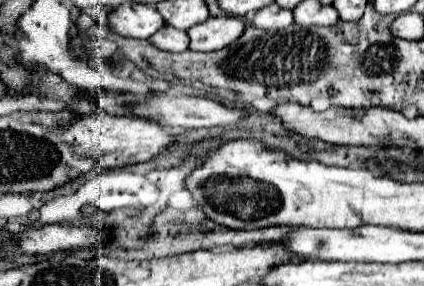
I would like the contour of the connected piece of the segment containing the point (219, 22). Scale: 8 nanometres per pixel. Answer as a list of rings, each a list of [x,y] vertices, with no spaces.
[[[221,16],[221,18],[209,18],[207,22],[193,26],[187,30],[191,38],[191,50],[201,50],[201,52],[213,52],[227,48],[233,44],[243,32],[247,24],[243,18],[237,16]]]

